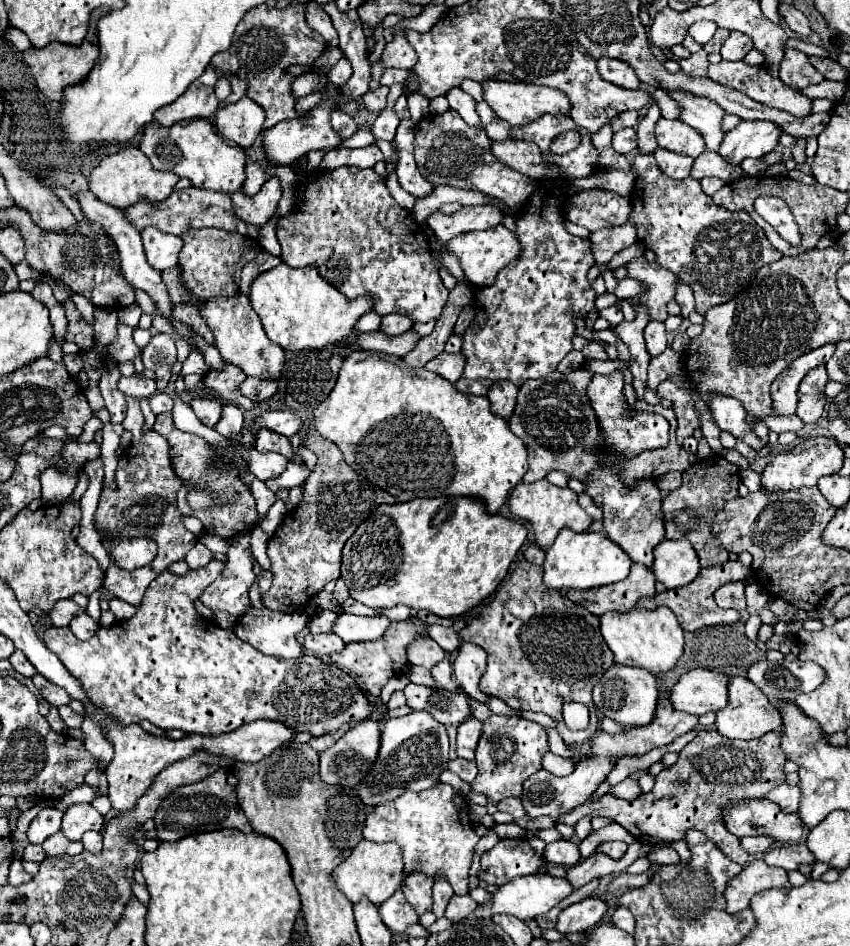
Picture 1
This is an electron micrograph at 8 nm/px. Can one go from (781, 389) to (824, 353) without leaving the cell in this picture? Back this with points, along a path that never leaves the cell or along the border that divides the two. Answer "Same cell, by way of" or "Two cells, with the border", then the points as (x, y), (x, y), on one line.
Same cell, by way of (823, 352)

